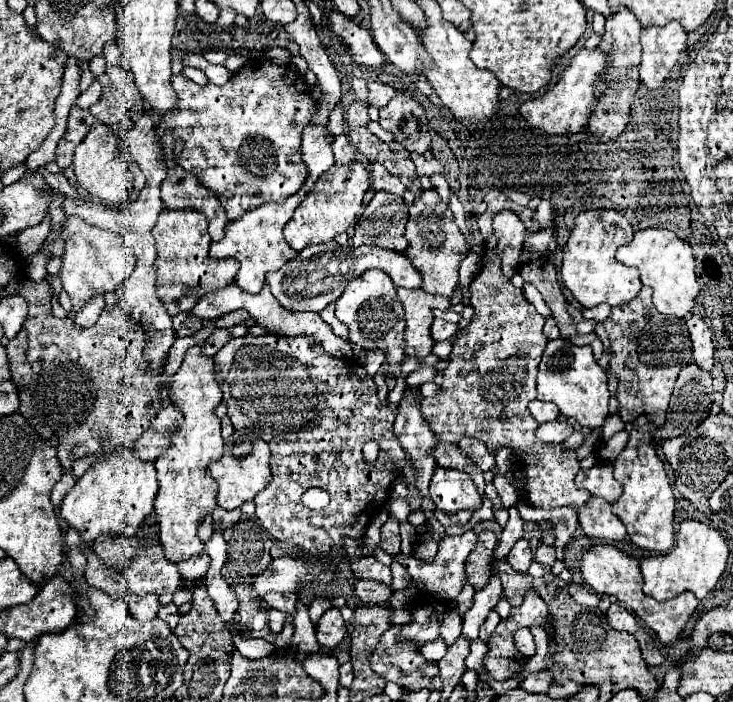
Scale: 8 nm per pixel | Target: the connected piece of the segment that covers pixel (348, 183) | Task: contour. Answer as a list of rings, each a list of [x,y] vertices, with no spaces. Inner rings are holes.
[[[353,161],[341,167],[333,165],[317,179],[317,185],[313,185],[313,189],[295,209],[293,217],[285,225],[285,241],[295,251],[301,251],[307,245],[325,243],[331,241],[335,235],[345,233],[347,227],[355,221],[369,187],[369,169],[363,163]]]

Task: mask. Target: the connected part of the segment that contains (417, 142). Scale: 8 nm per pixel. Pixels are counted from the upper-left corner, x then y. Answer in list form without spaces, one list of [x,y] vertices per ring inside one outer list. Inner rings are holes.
[[[399,93],[379,113],[381,127],[393,131],[395,139],[407,151],[425,153],[429,149],[431,139],[427,131],[425,109],[409,93]]]

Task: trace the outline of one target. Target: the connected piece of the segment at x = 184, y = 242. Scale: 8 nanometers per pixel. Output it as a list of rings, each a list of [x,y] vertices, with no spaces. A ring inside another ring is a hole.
[[[163,209],[159,213],[157,225],[153,227],[155,247],[157,247],[157,279],[155,289],[159,299],[165,303],[169,315],[177,315],[181,311],[191,311],[193,305],[209,291],[223,289],[235,281],[239,271],[237,259],[213,259],[209,257],[209,231],[207,221],[201,211],[195,209]]]

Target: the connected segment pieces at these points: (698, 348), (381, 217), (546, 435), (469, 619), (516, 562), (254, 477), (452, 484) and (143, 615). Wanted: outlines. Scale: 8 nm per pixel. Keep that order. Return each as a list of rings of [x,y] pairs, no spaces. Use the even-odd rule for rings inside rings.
[[[691,315],[687,319],[687,327],[693,341],[693,363],[699,365],[703,371],[711,371],[715,365],[715,347],[709,327],[699,315]]]
[[[377,191],[355,225],[353,245],[381,245],[403,253],[409,247],[409,241],[405,239],[407,219],[409,209],[403,197]]]
[[[549,421],[539,425],[535,435],[543,443],[563,443],[571,433],[573,433],[573,427],[567,421]]]
[[[493,573],[489,585],[487,585],[483,591],[477,591],[477,593],[475,593],[473,607],[471,607],[471,609],[465,613],[465,617],[463,617],[465,621],[463,621],[463,633],[461,633],[461,635],[463,635],[465,639],[477,641],[479,627],[481,627],[481,623],[487,619],[489,611],[497,605],[501,593],[503,593],[501,583],[499,583],[499,579],[497,579],[495,573]]]
[[[519,539],[515,543],[515,547],[507,555],[507,563],[519,573],[527,573],[529,565],[533,563],[533,551],[531,551],[527,539]]]
[[[265,441],[255,443],[227,443],[225,453],[217,463],[211,463],[209,471],[211,477],[219,485],[217,503],[219,507],[231,511],[241,507],[245,501],[253,501],[253,497],[271,481],[271,469],[269,469],[269,445]]]
[[[437,467],[429,485],[429,495],[437,509],[445,513],[457,513],[461,509],[475,511],[481,505],[481,497],[471,477],[461,471]]]
[[[129,595],[127,605],[131,609],[131,615],[139,621],[151,621],[157,617],[159,611],[159,599],[155,595],[147,595],[147,597],[139,597],[139,595]]]

